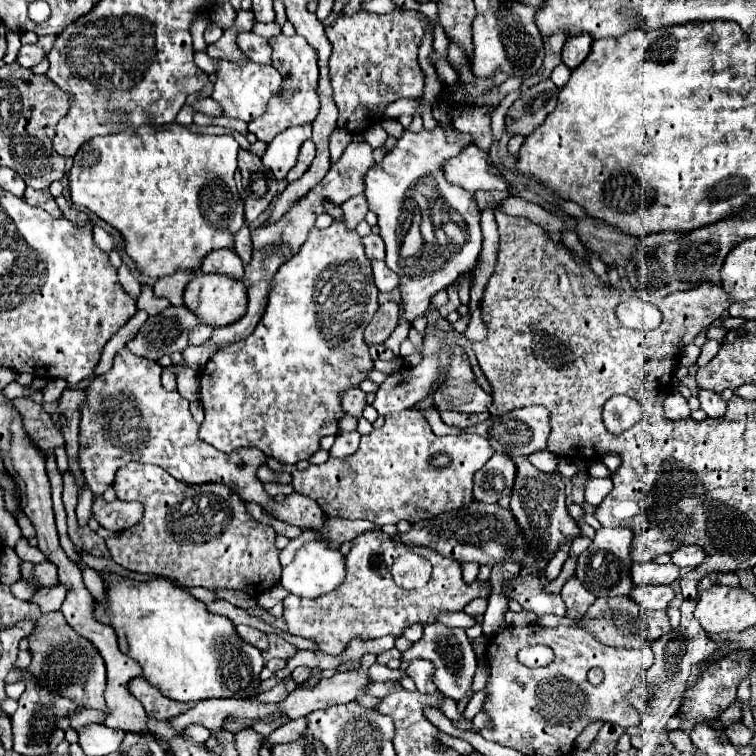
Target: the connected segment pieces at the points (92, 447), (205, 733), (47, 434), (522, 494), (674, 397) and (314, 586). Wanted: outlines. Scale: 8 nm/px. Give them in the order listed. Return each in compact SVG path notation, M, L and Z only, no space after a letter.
M122 349L122 351L116 353L112 369L108 373L104 373L104 375L96 377L88 385L88 389L86 389L88 399L86 399L84 407L82 407L82 419L80 419L80 453L78 453L78 457L80 457L80 467L84 469L86 485L94 493L92 515L96 517L96 521L102 527L110 529L110 531L124 531L124 529L136 525L142 519L144 507L140 503L136 503L136 501L112 501L112 503L108 503L104 499L104 491L112 485L116 469L120 469L122 465L126 465L130 461L160 465L172 477L176 477L176 479L180 479L180 481L184 481L188 485L224 483L234 493L238 493L244 501L258 503L262 509L270 509L274 497L270 497L264 491L264 485L256 477L256 471L260 469L260 465L266 463L266 455L260 449L256 449L256 447L236 449L236 451L232 451L232 453L226 455L226 453L214 449L212 445L208 445L206 441L200 441L200 437L198 437L200 423L196 423L194 417L190 415L188 401L182 399L178 391L174 391L174 393L164 391L164 387L160 385L160 373L162 373L162 367L156 361L150 361L150 359L144 359L144 357L136 357L128 349Z
M190 725L185 729L184 735L192 739L196 745L203 745L211 736L211 732L202 725Z
M20 397L20 399L14 399L12 405L22 415L22 423L28 437L44 455L54 453L56 447L64 447L62 433L58 431L56 425L52 425L50 415L42 409L40 403L32 401L30 397Z
M510 455L510 459L516 465L516 479L512 487L512 497L510 497L510 511L522 525L528 541L532 545L540 545L540 549L548 549L548 557L544 561L550 561L556 549L564 543L566 537L578 537L580 531L572 517L568 515L566 509L566 491L564 491L564 481L558 473L542 473L538 471L526 455Z
M676 391L672 395L666 397L664 401L664 413L668 419L684 419L690 415L690 409L688 409L688 403L686 399Z
M312 541L312 543L304 543L298 551L296 557L290 565L286 565L282 569L282 579L280 585L302 597L302 599L316 599L320 595L326 595L330 591L334 591L342 581L344 581L344 557L340 555L340 551L330 549L326 543L322 541Z

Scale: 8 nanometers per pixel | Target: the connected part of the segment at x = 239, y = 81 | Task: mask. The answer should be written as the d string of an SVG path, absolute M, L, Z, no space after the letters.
M248 57L242 63L234 63L226 59L218 59L216 63L218 63L218 71L216 71L216 85L214 85L212 99L220 103L224 117L242 119L248 123L260 117L266 111L268 101L274 95L278 95L282 89L282 75L272 65L260 65L250 61Z

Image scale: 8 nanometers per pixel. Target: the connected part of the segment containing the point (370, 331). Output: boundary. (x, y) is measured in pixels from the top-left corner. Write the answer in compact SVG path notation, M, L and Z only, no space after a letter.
M388 301L388 303L380 305L376 315L368 323L368 327L364 329L366 345L384 343L390 337L390 333L394 331L394 327L396 327L396 319L398 319L398 303Z

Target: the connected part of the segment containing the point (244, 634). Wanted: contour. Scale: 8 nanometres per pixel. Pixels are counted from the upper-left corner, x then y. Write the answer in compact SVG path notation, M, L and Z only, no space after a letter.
M236 625L236 633L250 645L254 645L256 649L260 651L266 651L268 649L268 639L266 639L266 633L254 629L254 627L248 627L248 625Z

